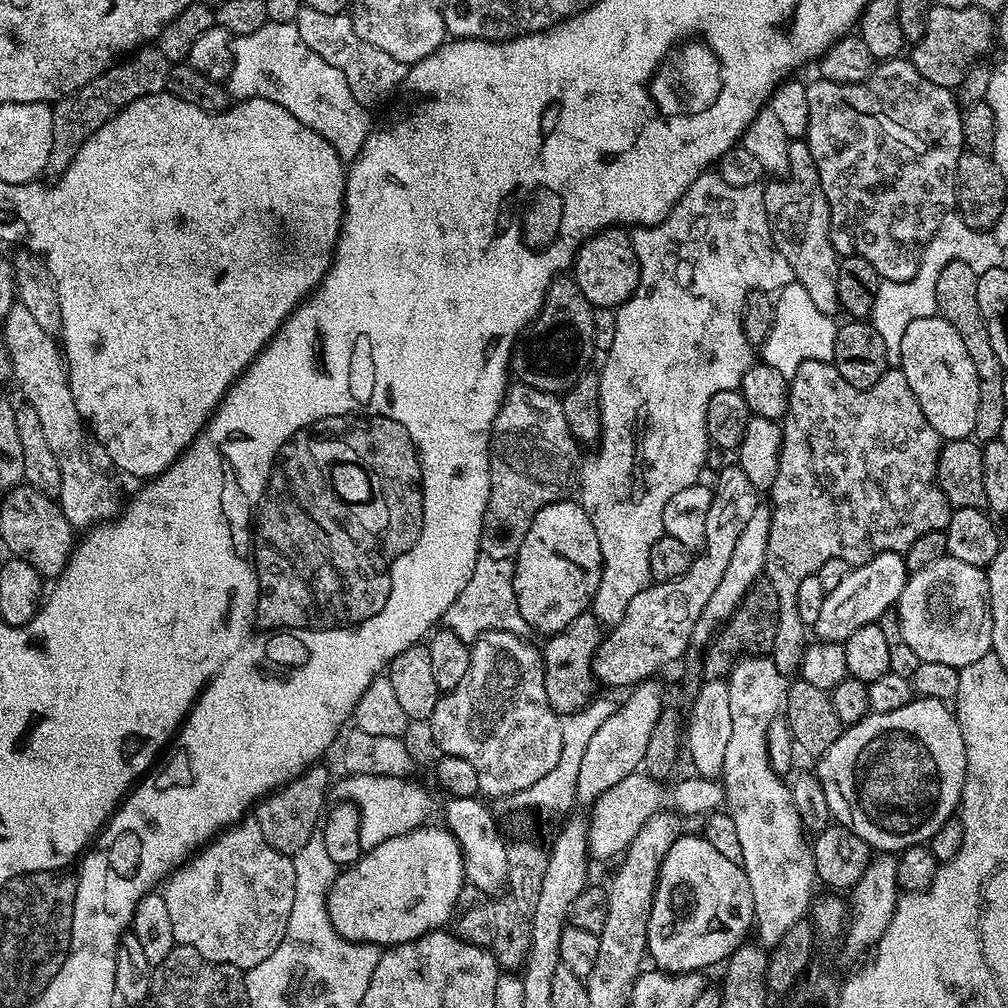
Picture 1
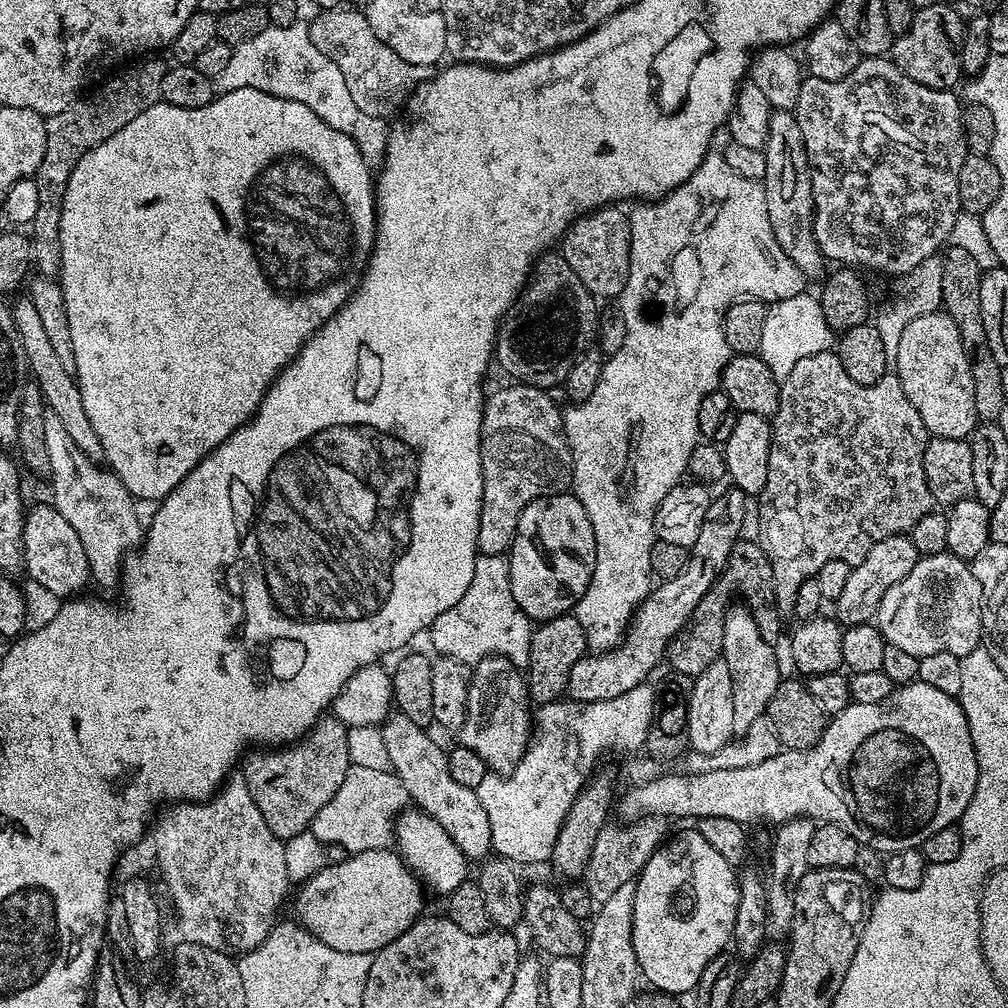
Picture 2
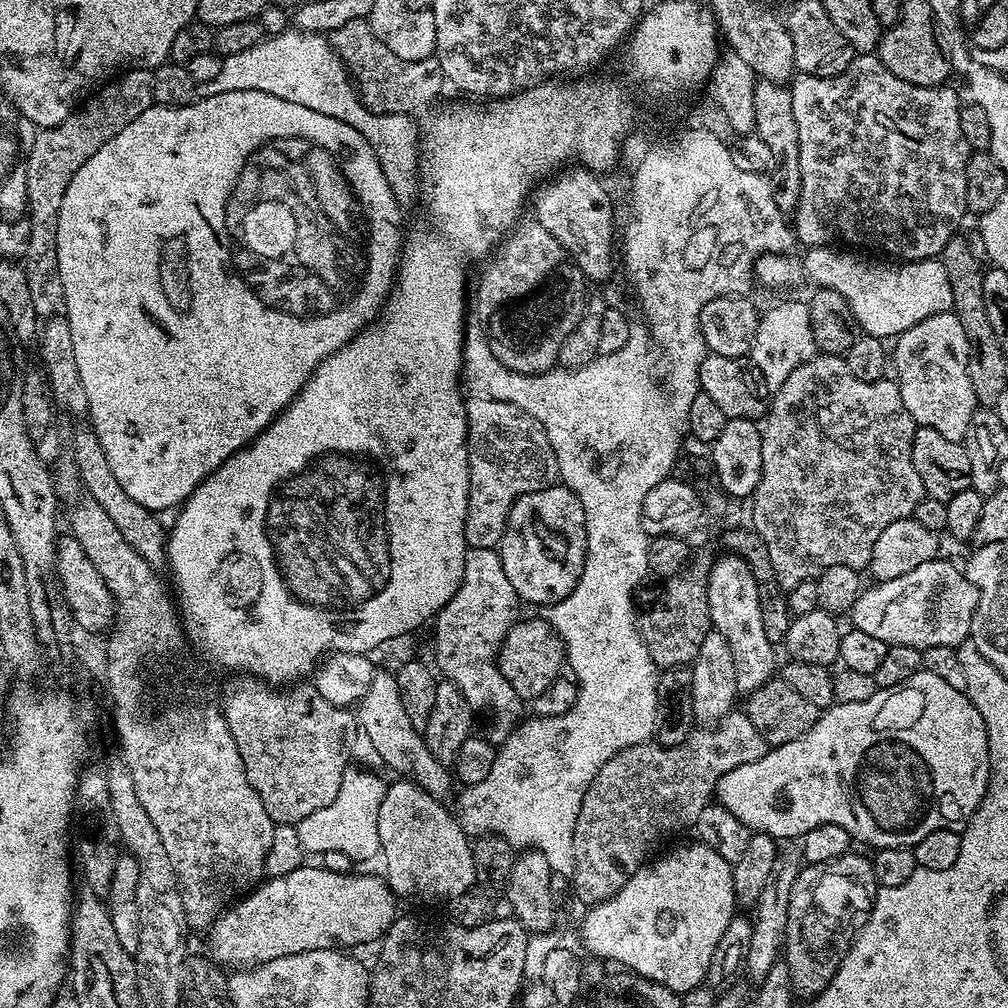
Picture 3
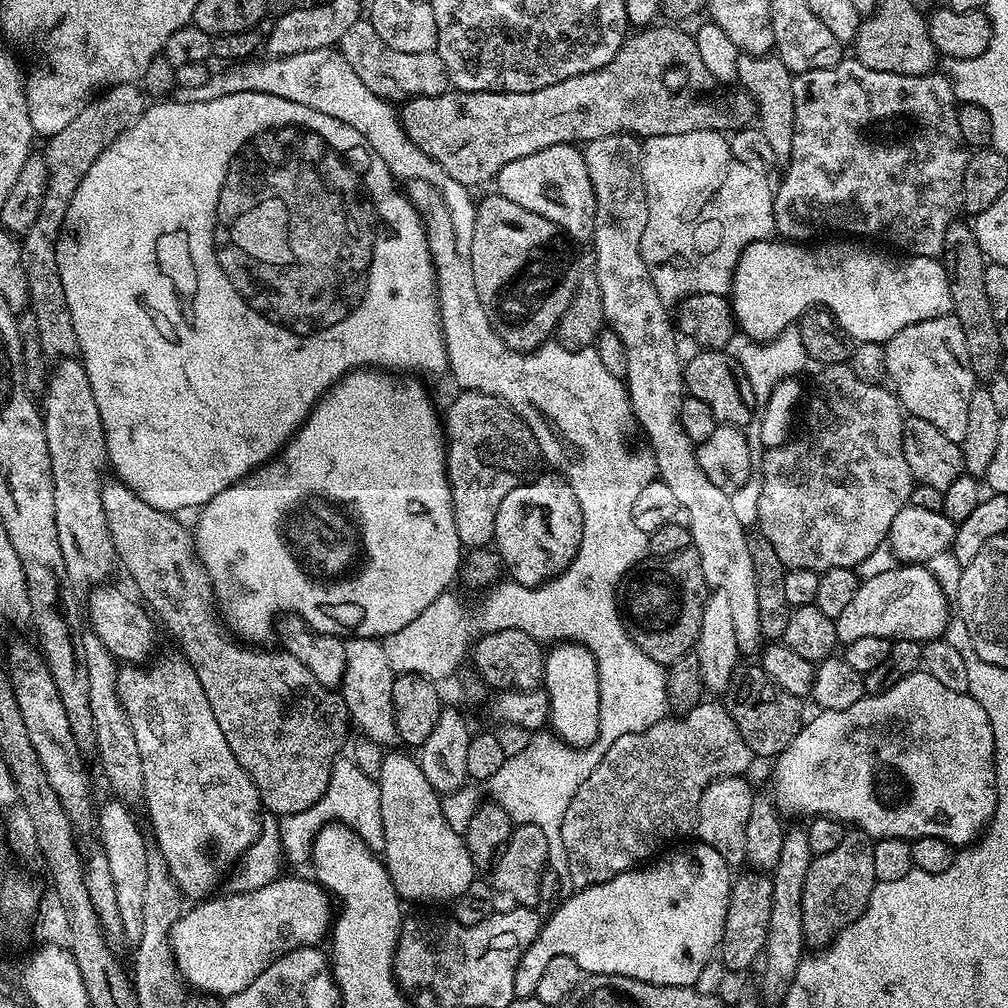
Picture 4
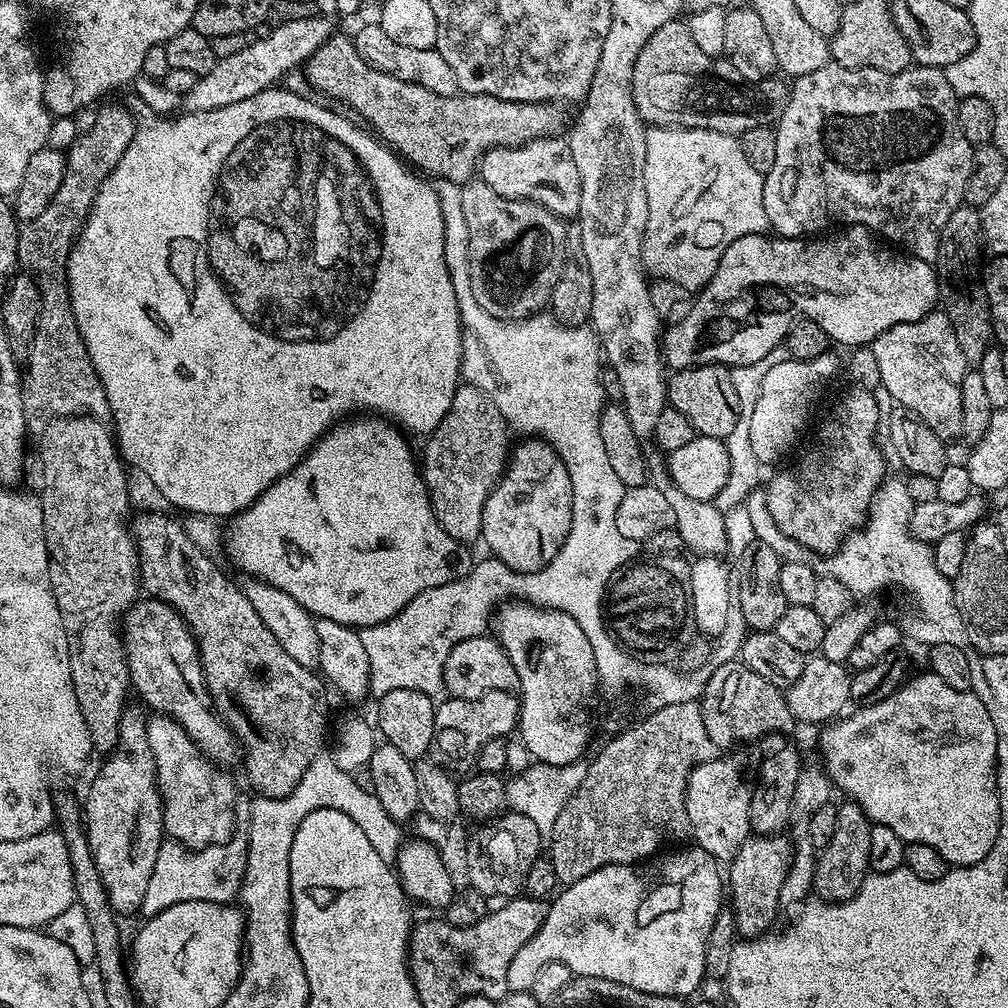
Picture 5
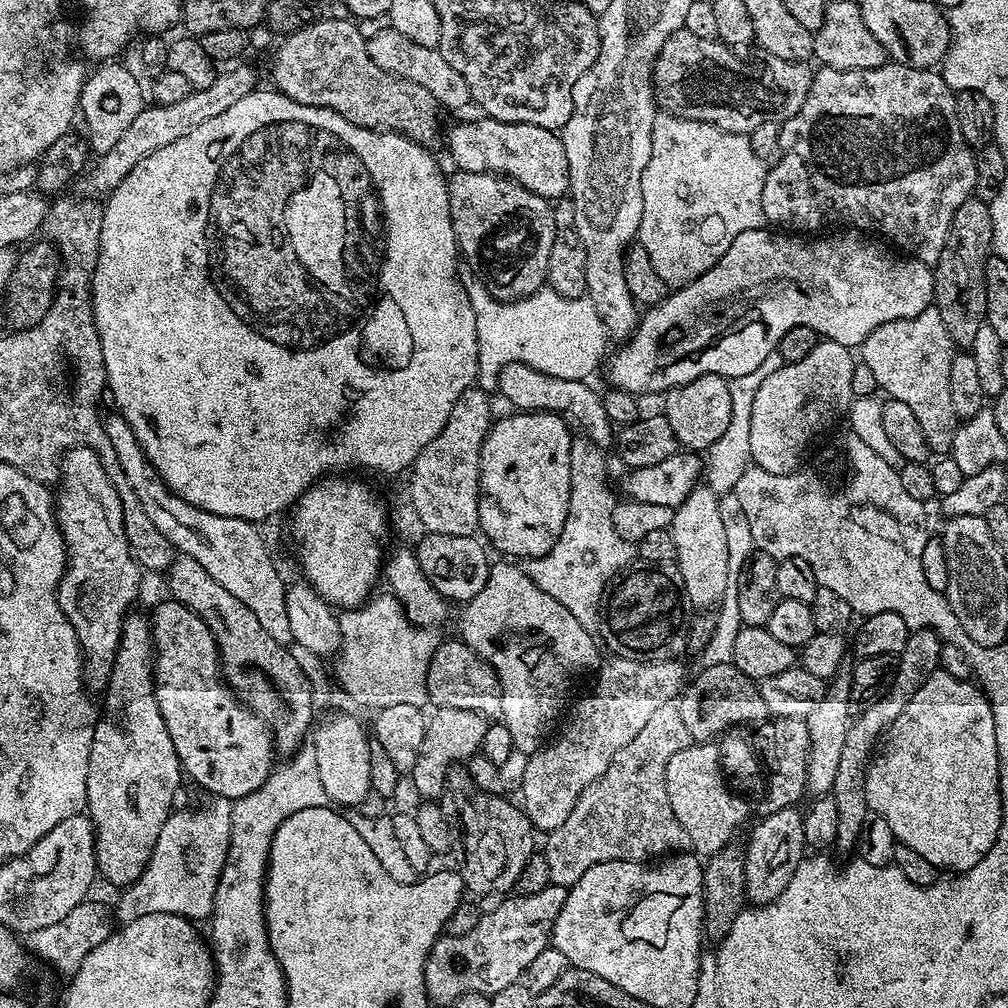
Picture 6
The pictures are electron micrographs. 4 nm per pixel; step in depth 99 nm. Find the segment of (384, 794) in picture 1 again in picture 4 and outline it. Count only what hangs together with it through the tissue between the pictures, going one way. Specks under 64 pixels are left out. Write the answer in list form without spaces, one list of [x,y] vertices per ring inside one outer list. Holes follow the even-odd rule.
[[[337,758],[332,764],[332,777],[326,792],[310,810],[302,810],[293,816],[285,816],[279,821],[280,847],[283,855],[292,864],[309,863],[312,854],[312,840],[320,833],[325,824],[345,824],[353,828],[373,852],[384,851],[381,807],[379,806],[379,786],[373,777],[362,774],[351,758]]]

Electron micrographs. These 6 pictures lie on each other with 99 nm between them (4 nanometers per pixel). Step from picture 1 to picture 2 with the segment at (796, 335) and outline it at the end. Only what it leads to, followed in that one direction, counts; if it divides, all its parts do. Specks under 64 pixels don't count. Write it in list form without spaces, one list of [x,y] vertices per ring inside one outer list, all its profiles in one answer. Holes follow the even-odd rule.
[[[803,292],[779,300],[771,303],[767,309],[758,355],[779,381],[784,380],[785,376],[794,370],[794,365],[799,359],[833,349],[836,338],[832,328],[822,314],[819,299],[809,294]]]

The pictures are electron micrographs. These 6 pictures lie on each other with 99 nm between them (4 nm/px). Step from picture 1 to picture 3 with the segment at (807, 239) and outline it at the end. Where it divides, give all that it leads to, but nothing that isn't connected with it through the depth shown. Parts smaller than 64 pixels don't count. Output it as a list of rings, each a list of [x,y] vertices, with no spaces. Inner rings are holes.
[[[757,79],[754,86],[754,122],[755,135],[760,136],[762,142],[766,142],[766,147],[772,151],[776,159],[776,168],[770,177],[774,202],[778,202],[781,212],[795,213],[802,190],[802,170],[798,166],[798,125],[794,122],[791,87],[775,84],[772,80]]]

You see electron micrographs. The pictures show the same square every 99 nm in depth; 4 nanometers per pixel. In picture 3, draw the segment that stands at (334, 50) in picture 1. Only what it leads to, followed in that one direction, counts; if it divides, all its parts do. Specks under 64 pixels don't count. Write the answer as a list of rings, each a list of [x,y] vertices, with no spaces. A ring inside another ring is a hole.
[[[367,19],[338,26],[338,30],[330,34],[330,43],[352,77],[352,83],[360,94],[360,101],[372,112],[403,116],[416,114],[419,108],[424,108],[431,100],[438,99],[440,91],[446,88],[444,71],[435,58],[398,58],[394,50],[389,50],[385,44],[378,42],[378,38],[374,38],[374,30],[370,30]]]

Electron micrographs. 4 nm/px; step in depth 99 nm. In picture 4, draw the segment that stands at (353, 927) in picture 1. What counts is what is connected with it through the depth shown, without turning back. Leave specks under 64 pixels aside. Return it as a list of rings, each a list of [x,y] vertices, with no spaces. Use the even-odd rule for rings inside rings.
[[[284,874],[253,892],[229,891],[228,896],[216,894],[193,903],[196,905],[189,912],[188,909],[181,911],[168,939],[172,947],[172,962],[181,981],[186,982],[189,989],[197,988],[197,993],[227,998],[246,990],[246,986],[250,986],[250,982],[254,982],[254,978],[258,978],[258,974],[280,956],[296,948],[319,945],[319,940],[329,935],[334,923],[334,904],[321,884],[317,884],[315,879],[307,879]]]

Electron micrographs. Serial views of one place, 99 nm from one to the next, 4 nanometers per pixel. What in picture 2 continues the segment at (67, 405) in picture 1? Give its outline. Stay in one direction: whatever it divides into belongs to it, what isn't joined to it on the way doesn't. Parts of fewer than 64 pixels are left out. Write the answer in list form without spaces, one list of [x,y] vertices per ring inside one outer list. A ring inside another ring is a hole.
[[[51,414],[46,415],[46,450],[50,453],[50,470],[52,471],[51,503],[60,511],[62,518],[66,518],[66,522],[70,522],[74,530],[78,530],[78,538],[82,538],[82,550],[86,550],[91,579],[95,583],[97,580],[104,588],[112,588],[115,584],[117,587],[122,580],[124,561],[133,550],[139,549],[146,531],[142,520],[140,524],[136,497],[128,493],[126,486],[122,486],[122,482],[107,467],[101,466],[86,454],[82,454],[82,450],[78,450],[78,446],[62,426],[61,419]]]

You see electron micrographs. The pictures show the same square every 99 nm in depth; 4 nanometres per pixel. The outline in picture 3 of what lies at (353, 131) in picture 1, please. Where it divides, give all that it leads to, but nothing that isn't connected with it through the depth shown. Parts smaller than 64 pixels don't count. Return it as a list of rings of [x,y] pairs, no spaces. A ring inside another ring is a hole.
[[[287,30],[277,36],[268,36],[260,40],[258,46],[242,50],[242,54],[223,57],[222,70],[218,70],[218,75],[211,82],[195,85],[194,88],[195,95],[200,98],[234,90],[262,90],[266,94],[274,94],[274,98],[298,102],[298,106],[318,110],[318,114],[326,114],[330,118],[338,118],[338,122],[346,122],[346,126],[354,126],[354,130],[358,130],[362,138],[370,142],[396,203],[407,206],[415,196],[417,199],[421,195],[418,171],[421,129],[416,129],[412,121],[415,119],[411,115],[382,114],[365,108],[352,83],[352,77],[332,48],[327,35]]]

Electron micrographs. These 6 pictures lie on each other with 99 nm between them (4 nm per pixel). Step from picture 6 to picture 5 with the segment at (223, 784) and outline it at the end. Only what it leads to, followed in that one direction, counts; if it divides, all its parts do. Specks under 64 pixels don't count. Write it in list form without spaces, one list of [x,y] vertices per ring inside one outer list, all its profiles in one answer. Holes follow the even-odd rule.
[[[151,598],[137,599],[124,613],[122,621],[124,649],[128,659],[131,687],[145,700],[153,713],[177,720],[197,748],[217,766],[237,763],[238,741],[220,719],[204,681],[200,651],[188,624],[166,602]]]

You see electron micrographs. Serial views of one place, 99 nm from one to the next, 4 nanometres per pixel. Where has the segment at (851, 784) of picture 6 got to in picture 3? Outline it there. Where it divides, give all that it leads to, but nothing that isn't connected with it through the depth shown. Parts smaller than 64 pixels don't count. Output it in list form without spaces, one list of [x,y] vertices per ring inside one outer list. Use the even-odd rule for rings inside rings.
[[[849,854],[834,858],[830,862],[801,867],[798,878],[794,882],[794,890],[790,890],[790,918],[786,922],[782,949],[782,960],[790,970],[792,991],[797,997],[818,996],[834,978],[838,966],[844,961],[844,955],[848,953],[849,946],[856,939],[856,933],[872,913],[877,887],[872,861],[867,855],[864,857]]]

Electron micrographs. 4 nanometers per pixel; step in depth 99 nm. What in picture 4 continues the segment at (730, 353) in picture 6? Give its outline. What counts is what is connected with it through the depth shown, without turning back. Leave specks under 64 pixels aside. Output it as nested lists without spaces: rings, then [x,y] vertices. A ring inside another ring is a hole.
[[[769,238],[766,240],[755,240],[753,244],[747,244],[742,250],[742,254],[736,263],[736,269],[732,275],[732,286],[730,289],[730,303],[732,315],[735,317],[735,327],[745,332],[747,339],[753,342],[765,342],[774,339],[780,332],[793,327],[799,321],[800,317],[808,311],[809,308],[824,308],[831,314],[835,320],[840,323],[840,329],[844,335],[853,341],[862,344],[884,344],[898,330],[906,326],[914,326],[914,322],[926,322],[930,318],[938,318],[951,313],[952,299],[950,298],[950,282],[944,269],[943,263],[939,259],[931,256],[910,256],[907,254],[892,254],[896,256],[887,256],[884,252],[875,252],[872,248],[867,248],[867,243],[857,242],[852,238],[836,238],[829,244],[816,244],[820,242],[789,242],[783,238]]]

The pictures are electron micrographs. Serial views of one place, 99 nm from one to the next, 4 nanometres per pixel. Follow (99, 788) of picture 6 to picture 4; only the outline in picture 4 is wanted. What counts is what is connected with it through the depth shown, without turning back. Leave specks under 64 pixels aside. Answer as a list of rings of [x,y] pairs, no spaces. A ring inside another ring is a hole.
[[[112,798],[109,804],[99,805],[98,808],[98,842],[106,854],[106,862],[110,862],[110,874],[114,878],[114,891],[118,902],[118,915],[122,920],[124,940],[129,945],[135,944],[142,938],[144,924],[144,903],[146,890],[146,854],[149,841],[144,841],[144,832],[136,821],[131,807],[119,798]]]

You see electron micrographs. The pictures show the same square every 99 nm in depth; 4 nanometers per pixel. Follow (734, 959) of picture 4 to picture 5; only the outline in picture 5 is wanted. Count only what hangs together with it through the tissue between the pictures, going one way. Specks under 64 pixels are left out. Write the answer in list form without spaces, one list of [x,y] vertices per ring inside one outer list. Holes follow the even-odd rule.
[[[752,834],[748,841],[734,854],[734,858],[726,868],[726,888],[730,893],[730,910],[734,914],[737,933],[744,938],[763,936],[773,927],[776,915],[782,911],[782,882],[786,882],[786,874],[792,865],[792,842],[784,834]]]

